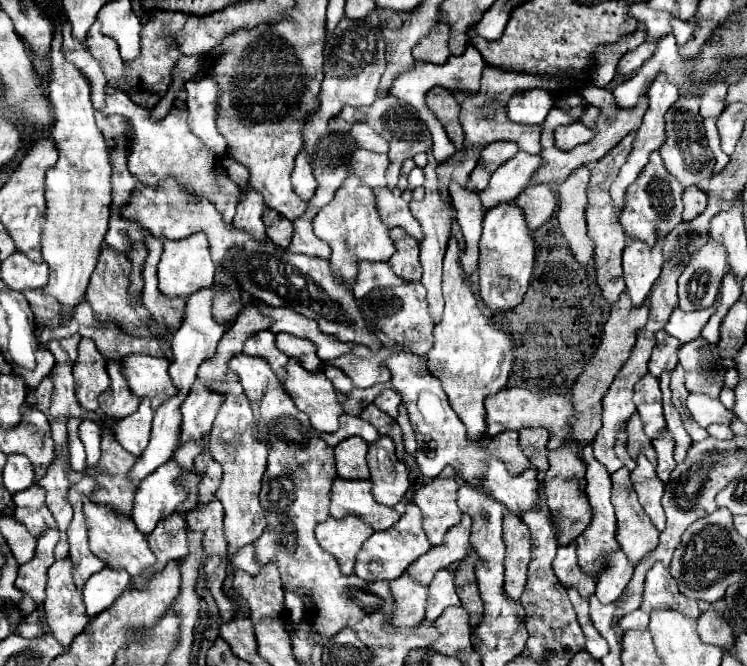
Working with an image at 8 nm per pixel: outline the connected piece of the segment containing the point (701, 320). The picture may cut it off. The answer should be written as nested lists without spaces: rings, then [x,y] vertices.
[[[716,301],[711,308],[705,308],[705,310],[695,310],[695,312],[683,312],[681,308],[675,308],[673,314],[671,314],[671,320],[669,324],[665,326],[665,330],[679,338],[681,342],[691,342],[695,338],[701,336],[701,330],[703,326],[709,322],[709,318],[715,314],[719,302]]]

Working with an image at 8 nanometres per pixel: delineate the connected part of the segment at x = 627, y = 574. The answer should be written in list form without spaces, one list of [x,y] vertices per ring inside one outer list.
[[[623,550],[609,554],[605,562],[607,562],[607,568],[599,574],[595,596],[601,600],[601,604],[611,604],[611,602],[617,602],[623,590],[627,588],[633,576],[633,566],[629,564]]]

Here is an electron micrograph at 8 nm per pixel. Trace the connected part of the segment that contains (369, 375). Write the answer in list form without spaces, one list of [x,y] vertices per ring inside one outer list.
[[[355,346],[349,354],[339,356],[339,360],[323,362],[325,366],[337,366],[343,370],[357,388],[369,388],[377,382],[389,382],[391,374],[387,372],[383,360],[389,356],[389,350],[383,348],[377,354],[369,352],[367,346]]]

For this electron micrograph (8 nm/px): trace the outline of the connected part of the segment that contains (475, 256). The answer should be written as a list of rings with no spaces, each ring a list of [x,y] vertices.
[[[459,184],[449,186],[449,194],[453,200],[453,208],[457,212],[457,222],[463,230],[465,238],[465,252],[461,256],[461,264],[467,276],[471,276],[477,270],[479,260],[479,238],[483,234],[483,204],[475,192],[469,192],[467,188],[461,188]]]

